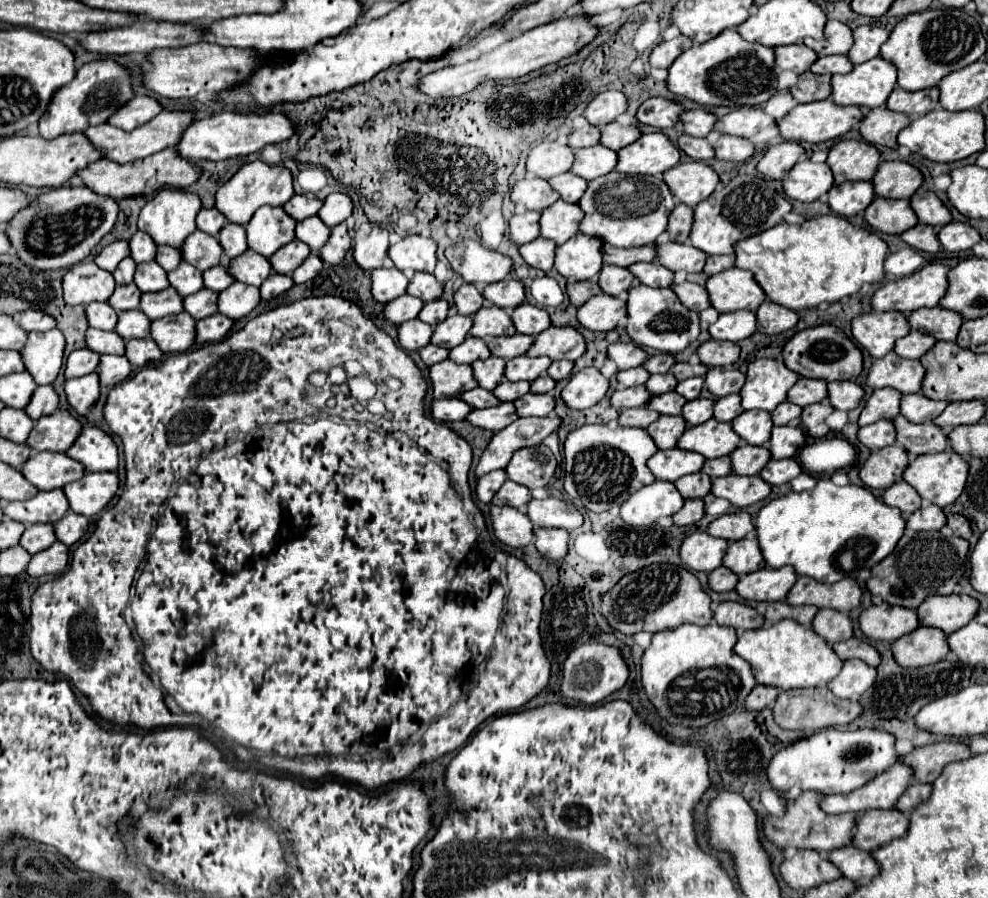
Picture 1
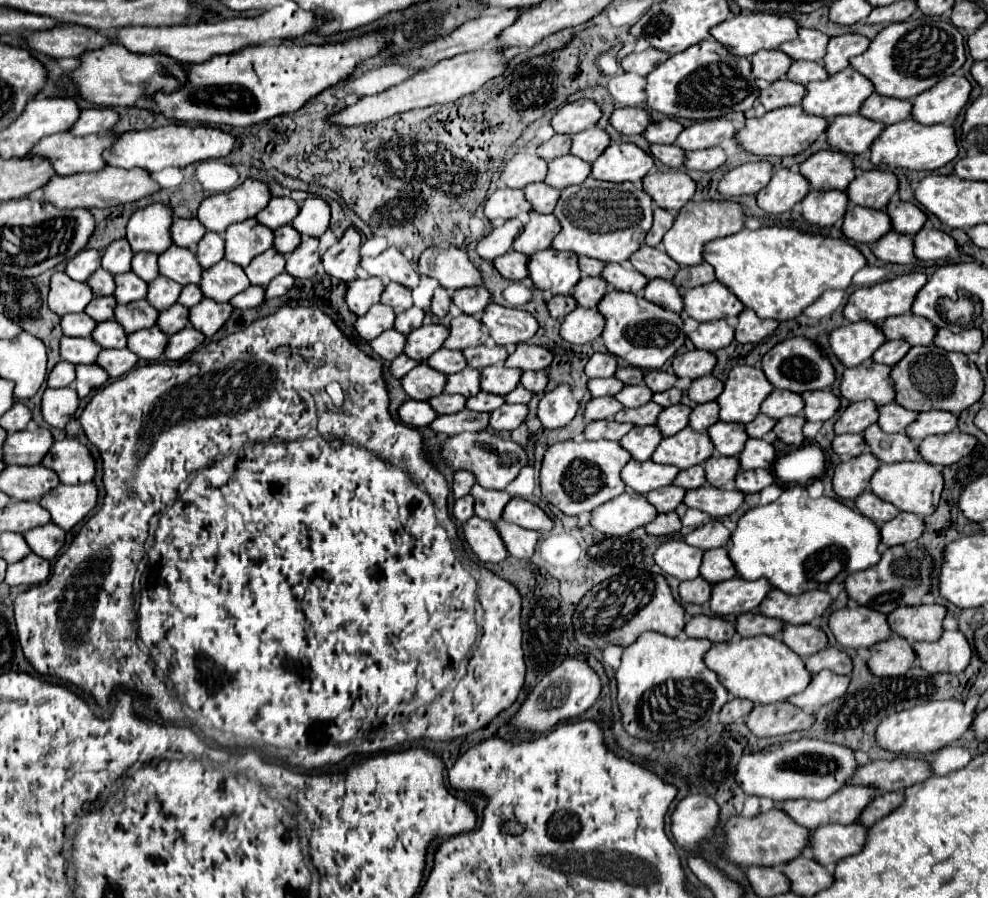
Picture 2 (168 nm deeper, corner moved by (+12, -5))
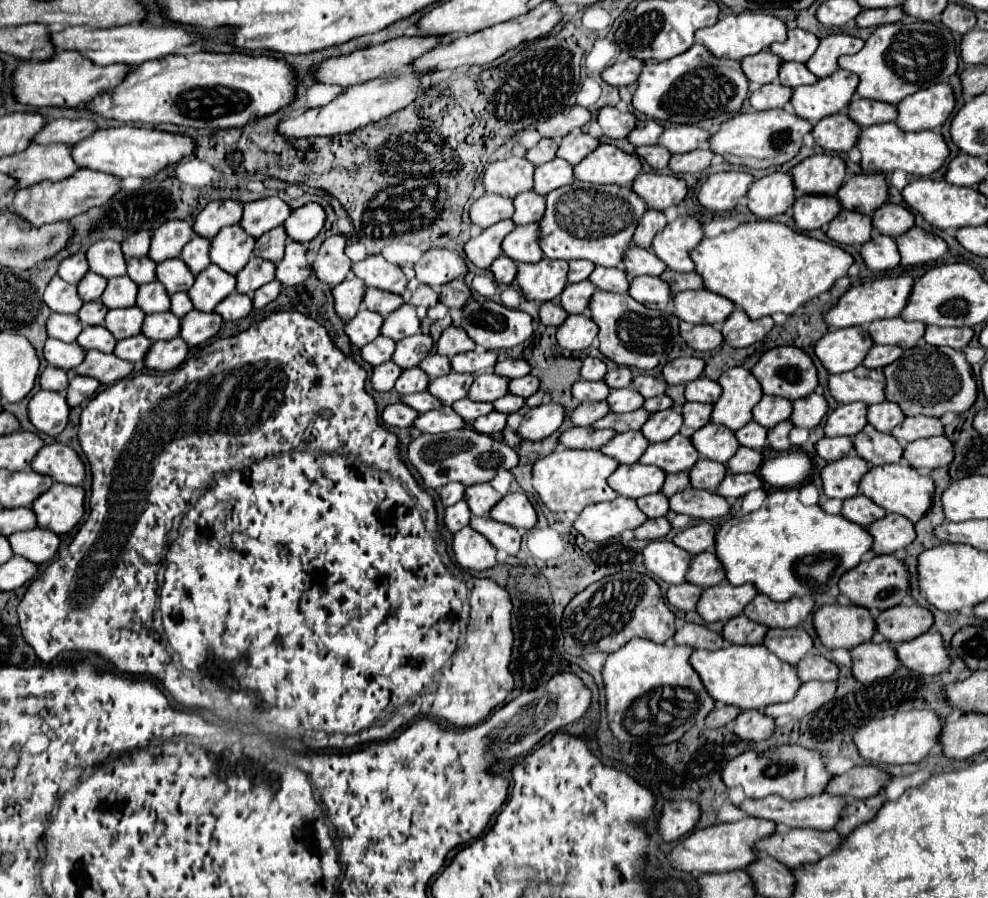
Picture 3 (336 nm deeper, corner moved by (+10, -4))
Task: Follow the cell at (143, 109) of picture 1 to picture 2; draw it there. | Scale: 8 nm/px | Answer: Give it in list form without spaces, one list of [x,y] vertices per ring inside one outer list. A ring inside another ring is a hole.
[[[91,108],[83,110],[77,118],[77,122],[69,128],[75,136],[89,136],[89,134],[101,134],[111,130],[117,124],[119,116],[111,108]]]

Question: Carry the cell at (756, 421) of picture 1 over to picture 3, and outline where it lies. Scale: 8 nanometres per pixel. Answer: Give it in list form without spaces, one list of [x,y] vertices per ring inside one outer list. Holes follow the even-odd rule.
[[[707,423],[703,429],[695,431],[691,435],[691,441],[701,457],[719,463],[727,463],[735,455],[735,449],[739,449],[735,431],[717,423]]]

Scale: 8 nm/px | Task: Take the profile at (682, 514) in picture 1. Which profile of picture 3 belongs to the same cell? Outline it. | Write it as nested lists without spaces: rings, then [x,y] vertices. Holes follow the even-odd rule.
[[[657,517],[657,519],[647,519],[641,527],[635,529],[637,539],[663,539],[671,529],[671,523],[667,517]]]

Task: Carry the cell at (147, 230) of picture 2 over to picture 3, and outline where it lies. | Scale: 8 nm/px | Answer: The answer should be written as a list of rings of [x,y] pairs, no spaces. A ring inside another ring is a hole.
[[[143,231],[143,233],[133,233],[131,237],[127,237],[127,241],[121,243],[123,255],[129,257],[143,257],[147,255],[147,249],[151,245],[151,233]]]

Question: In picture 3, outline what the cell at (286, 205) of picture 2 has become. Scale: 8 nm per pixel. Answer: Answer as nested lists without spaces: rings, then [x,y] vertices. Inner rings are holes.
[[[267,197],[267,199],[257,199],[251,203],[245,203],[245,213],[241,219],[241,227],[253,235],[261,237],[263,233],[271,231],[273,227],[283,225],[283,221],[289,217],[291,207],[279,199],[279,197]]]

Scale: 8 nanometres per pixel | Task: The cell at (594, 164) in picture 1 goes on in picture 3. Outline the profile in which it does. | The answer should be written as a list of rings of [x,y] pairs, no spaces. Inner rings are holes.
[[[553,159],[545,165],[539,165],[535,169],[535,191],[539,195],[547,195],[557,187],[563,187],[567,183],[575,181],[575,173],[573,173],[573,165],[569,161],[563,159]]]

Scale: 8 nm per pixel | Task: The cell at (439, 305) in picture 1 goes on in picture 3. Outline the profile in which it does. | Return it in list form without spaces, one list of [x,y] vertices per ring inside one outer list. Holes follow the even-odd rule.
[[[405,303],[399,309],[395,309],[393,313],[389,313],[389,317],[383,323],[381,335],[399,341],[403,337],[409,337],[409,335],[419,333],[419,325],[421,325],[421,321],[417,317],[415,307],[409,305],[409,303]]]

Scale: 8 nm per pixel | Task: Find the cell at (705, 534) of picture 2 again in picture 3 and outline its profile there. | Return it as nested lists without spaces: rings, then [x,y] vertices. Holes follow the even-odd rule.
[[[709,523],[687,527],[673,539],[673,543],[689,551],[691,555],[697,555],[701,551],[711,551],[715,547],[715,527]]]

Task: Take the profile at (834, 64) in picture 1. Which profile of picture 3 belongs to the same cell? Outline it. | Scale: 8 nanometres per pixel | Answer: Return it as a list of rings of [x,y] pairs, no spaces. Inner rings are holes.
[[[783,63],[779,71],[779,79],[781,85],[787,85],[791,89],[801,85],[815,85],[815,81],[819,81],[819,77],[815,77],[805,65],[799,63]]]

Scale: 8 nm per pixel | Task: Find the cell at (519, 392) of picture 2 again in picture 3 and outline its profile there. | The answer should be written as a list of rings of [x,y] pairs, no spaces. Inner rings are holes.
[[[507,393],[505,397],[501,397],[499,401],[493,403],[495,411],[501,411],[501,413],[515,413],[515,411],[519,411],[523,405],[525,405],[525,399],[523,399],[523,397],[515,397],[513,393]]]

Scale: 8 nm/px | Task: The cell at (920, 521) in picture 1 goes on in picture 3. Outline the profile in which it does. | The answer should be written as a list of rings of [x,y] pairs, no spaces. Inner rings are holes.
[[[887,513],[869,527],[869,533],[873,535],[873,553],[885,555],[907,547],[915,539],[915,525],[907,517]]]

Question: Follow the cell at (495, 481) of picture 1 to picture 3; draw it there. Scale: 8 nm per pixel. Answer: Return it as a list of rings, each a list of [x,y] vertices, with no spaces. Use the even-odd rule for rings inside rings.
[[[459,501],[451,507],[447,507],[447,511],[445,511],[445,525],[451,533],[457,533],[465,525],[469,525],[469,519],[471,519],[471,511],[467,509],[465,501]]]

